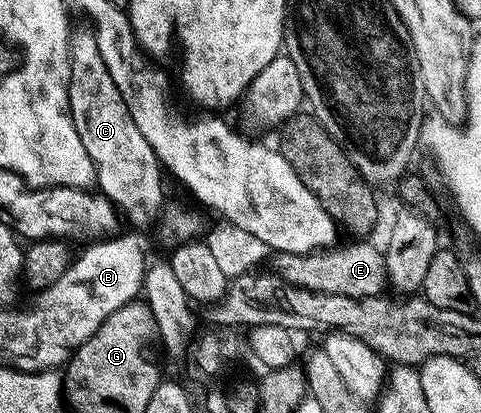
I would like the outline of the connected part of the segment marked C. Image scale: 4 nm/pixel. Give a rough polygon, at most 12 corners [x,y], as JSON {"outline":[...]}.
{"outline":[[93,29],[70,35],[68,100],[96,186],[146,226],[164,170]]}

